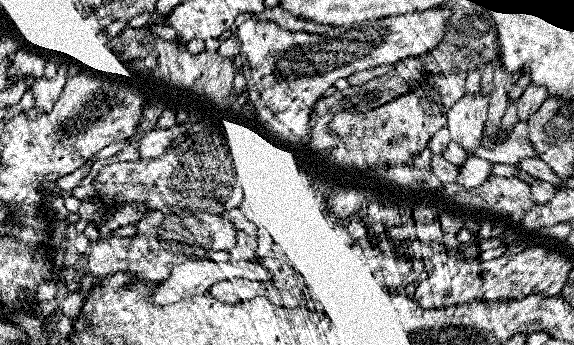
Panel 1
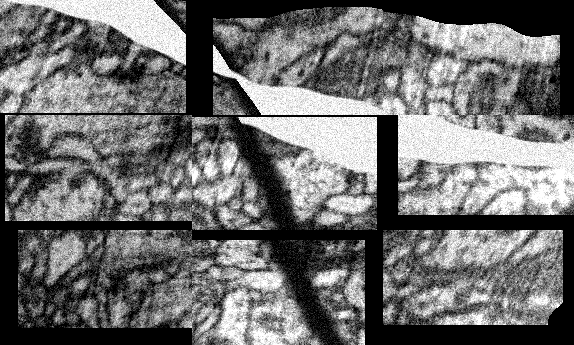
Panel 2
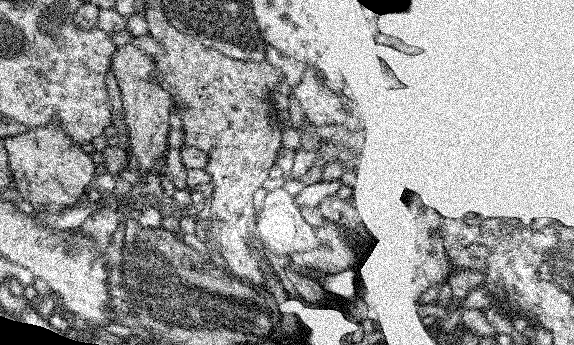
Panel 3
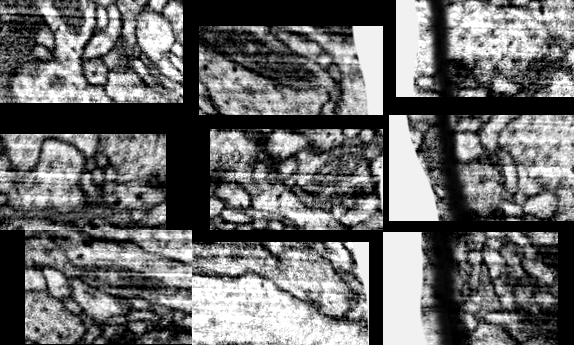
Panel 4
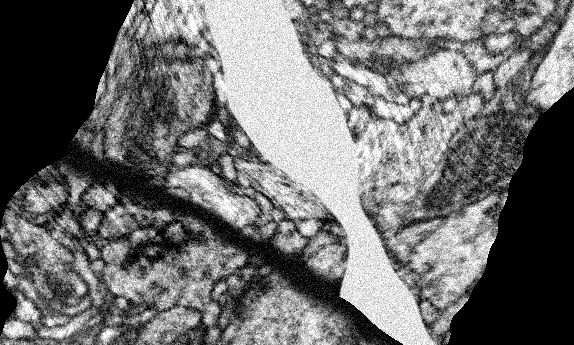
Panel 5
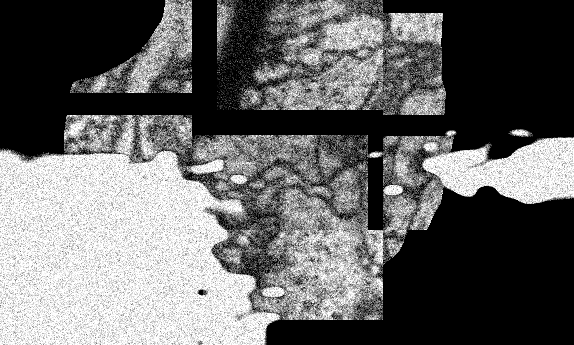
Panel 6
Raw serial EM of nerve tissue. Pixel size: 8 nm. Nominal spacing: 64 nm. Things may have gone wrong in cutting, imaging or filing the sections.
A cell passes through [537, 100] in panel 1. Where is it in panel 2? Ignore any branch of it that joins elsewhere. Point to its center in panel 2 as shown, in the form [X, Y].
[443, 70]

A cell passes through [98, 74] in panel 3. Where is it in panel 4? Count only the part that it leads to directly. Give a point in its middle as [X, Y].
[42, 90]

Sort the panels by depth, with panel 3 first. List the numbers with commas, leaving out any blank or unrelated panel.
3, 5, 6, 2, 4, 1

